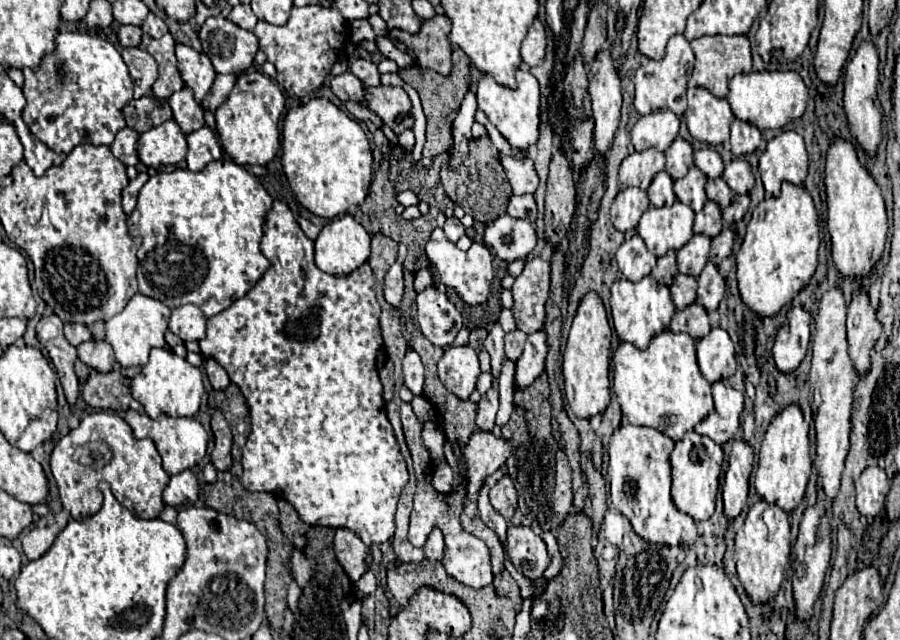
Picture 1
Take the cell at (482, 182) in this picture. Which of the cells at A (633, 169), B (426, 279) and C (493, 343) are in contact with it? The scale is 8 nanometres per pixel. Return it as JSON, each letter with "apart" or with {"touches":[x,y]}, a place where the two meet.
{"A":"apart","B":"apart","C":"apart"}

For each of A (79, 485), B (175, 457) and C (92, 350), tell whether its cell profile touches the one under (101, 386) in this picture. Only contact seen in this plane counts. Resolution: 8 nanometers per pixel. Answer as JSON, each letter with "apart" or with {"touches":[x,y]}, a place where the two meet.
{"A":{"touches":[110,410]},"B":{"touches":[135,410]},"C":{"touches":[102,372]}}

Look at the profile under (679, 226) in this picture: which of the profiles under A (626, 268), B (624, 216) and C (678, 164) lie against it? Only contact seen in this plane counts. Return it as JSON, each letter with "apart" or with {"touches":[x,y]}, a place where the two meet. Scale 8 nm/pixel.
{"A":{"touches":[646,245]},"B":{"touches":[640,217]},"C":"apart"}

